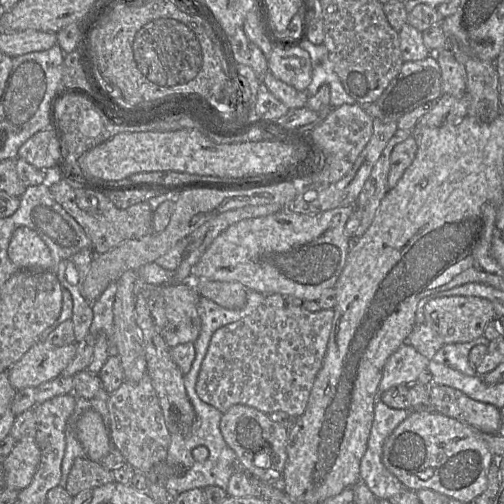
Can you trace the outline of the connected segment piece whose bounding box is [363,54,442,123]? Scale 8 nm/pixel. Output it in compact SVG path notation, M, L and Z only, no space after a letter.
M433 55L420 61L404 62L399 74L382 95L368 106L363 106L372 117L384 123L398 122L405 114L428 101L437 101L442 95L441 68Z

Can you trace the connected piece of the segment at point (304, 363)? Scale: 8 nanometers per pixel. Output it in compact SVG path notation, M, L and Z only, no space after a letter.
M281 294L266 295L250 315L213 333L198 373L195 385L197 395L222 413L233 405L242 404L266 414L283 411L299 418L305 411L314 380L322 367L333 317L334 309L310 312L302 306L288 304Z

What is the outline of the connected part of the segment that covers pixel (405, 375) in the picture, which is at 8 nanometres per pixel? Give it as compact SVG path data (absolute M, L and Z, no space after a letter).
M408 342L403 343L387 359L378 392L381 394L393 386L418 383L418 377L428 367L429 360Z

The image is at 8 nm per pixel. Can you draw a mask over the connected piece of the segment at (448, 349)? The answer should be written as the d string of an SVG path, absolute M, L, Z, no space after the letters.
M484 337L466 343L445 344L432 358L435 362L449 366L467 376L476 375L475 368L469 362L469 352L476 345L488 346L490 341Z

